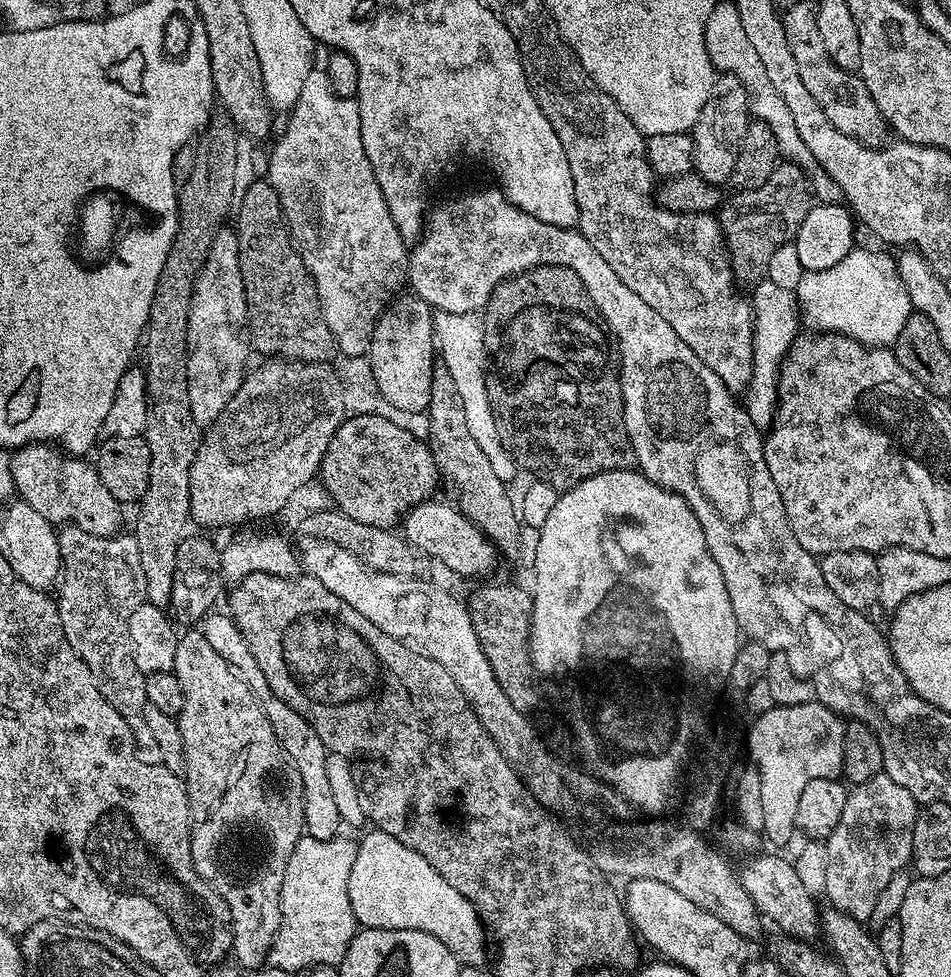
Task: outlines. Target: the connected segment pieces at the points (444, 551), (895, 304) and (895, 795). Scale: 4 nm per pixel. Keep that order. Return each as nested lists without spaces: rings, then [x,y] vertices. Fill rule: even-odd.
[[[429,498],[416,505],[402,521],[402,535],[417,553],[430,556],[454,570],[460,578],[484,576],[496,568],[498,552],[487,536],[476,525],[471,524],[451,503],[439,504],[436,498]]]
[[[853,248],[846,258],[827,270],[804,272],[796,289],[803,323],[813,331],[837,332],[849,336],[853,340],[861,341],[872,347],[887,347],[893,345],[898,334],[906,324],[906,319],[913,315],[914,309],[909,294],[902,286],[897,272],[895,257],[874,250],[859,250]]]
[[[883,774],[849,791],[846,810],[842,810],[838,826],[834,826],[826,841],[824,896],[831,907],[850,914],[855,920],[868,921],[886,882],[909,867],[917,811],[918,802],[910,790]]]

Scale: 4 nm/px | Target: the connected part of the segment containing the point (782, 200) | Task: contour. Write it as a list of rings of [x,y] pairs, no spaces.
[[[781,162],[760,188],[746,188],[735,194],[737,196],[729,200],[727,197],[718,209],[724,248],[732,263],[732,279],[740,286],[755,286],[767,277],[774,250],[795,241],[814,203],[812,186],[803,168],[791,162]]]

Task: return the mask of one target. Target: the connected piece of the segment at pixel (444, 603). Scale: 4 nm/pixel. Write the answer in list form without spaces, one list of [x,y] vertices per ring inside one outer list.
[[[308,538],[303,542],[305,544],[298,548],[299,567],[307,575],[322,582],[332,594],[338,594],[348,606],[354,606],[364,618],[370,618],[382,634],[390,634],[390,638],[450,670],[482,726],[520,773],[521,780],[536,795],[539,804],[556,814],[565,812],[568,816],[585,816],[588,820],[596,820],[599,816],[624,820],[633,815],[634,809],[627,800],[617,796],[595,775],[571,768],[568,762],[552,753],[541,737],[540,740],[536,737],[529,717],[518,711],[514,702],[506,698],[502,686],[498,686],[498,678],[494,678],[494,670],[490,670],[490,662],[486,662],[478,634],[474,634],[468,605],[456,597],[455,591],[439,589],[426,578],[395,576],[369,568],[359,556],[329,540]]]

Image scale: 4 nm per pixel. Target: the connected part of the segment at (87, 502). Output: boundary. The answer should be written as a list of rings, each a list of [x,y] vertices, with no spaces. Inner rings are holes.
[[[48,442],[25,444],[23,448],[15,449],[10,459],[16,496],[38,510],[38,514],[53,526],[72,525],[98,536],[114,536],[121,531],[122,506],[114,494],[102,486],[95,463],[88,461],[87,464],[87,459],[65,454]]]

